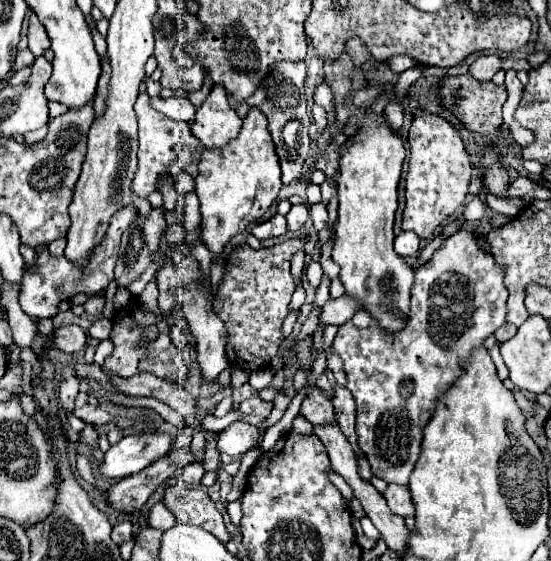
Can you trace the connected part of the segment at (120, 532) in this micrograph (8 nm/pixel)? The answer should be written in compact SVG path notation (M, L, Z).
M120 522L120 524L114 526L114 530L112 530L112 540L114 540L116 544L122 544L122 542L132 540L132 538L134 538L134 536L132 536L132 524L130 524L130 522Z

